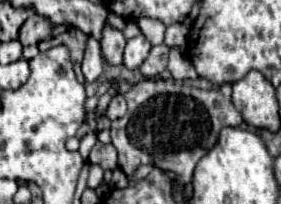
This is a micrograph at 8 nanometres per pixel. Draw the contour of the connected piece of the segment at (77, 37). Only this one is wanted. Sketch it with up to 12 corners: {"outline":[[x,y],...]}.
{"outline":[[79,28],[43,40],[39,50],[65,44],[75,64],[81,64],[87,38]]}

